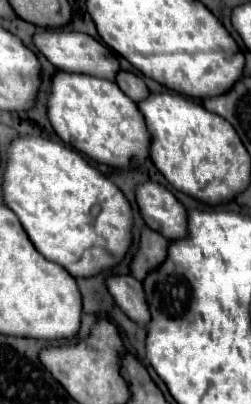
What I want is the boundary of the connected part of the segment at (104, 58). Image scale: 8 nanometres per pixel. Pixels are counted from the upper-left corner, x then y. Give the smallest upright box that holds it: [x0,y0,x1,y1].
[32,28,120,80]

